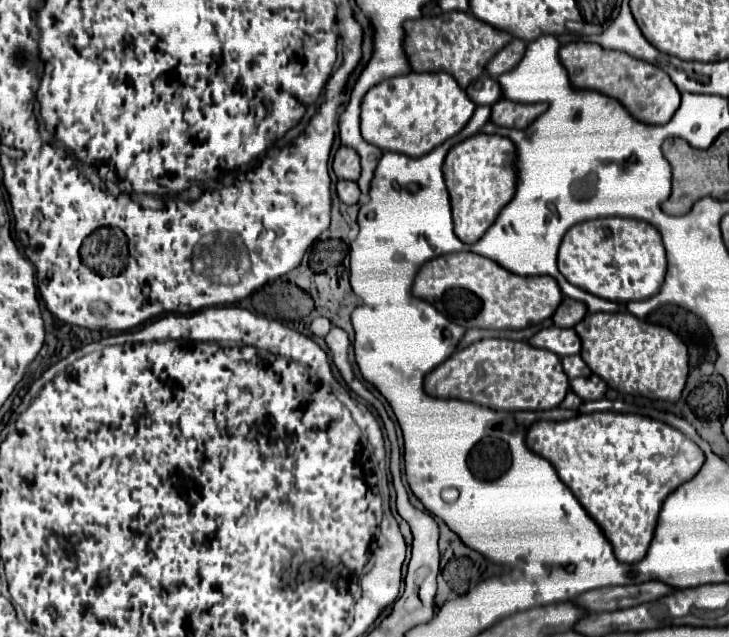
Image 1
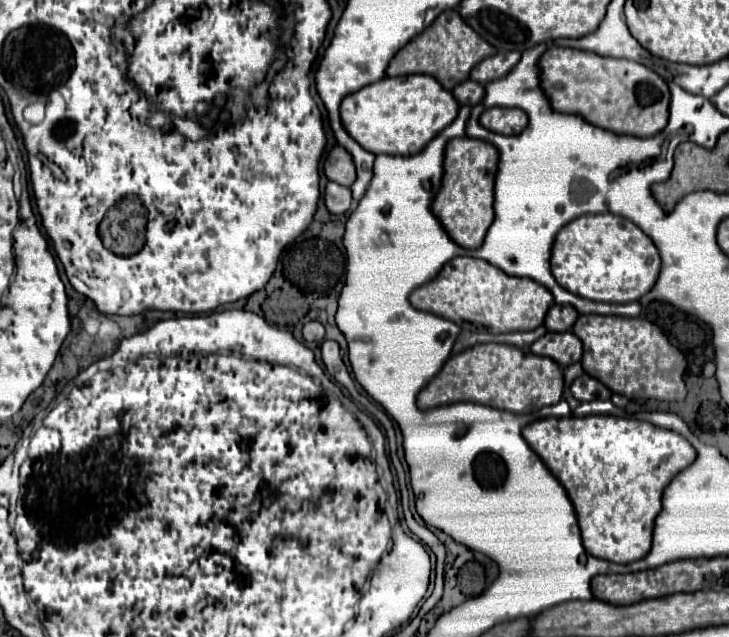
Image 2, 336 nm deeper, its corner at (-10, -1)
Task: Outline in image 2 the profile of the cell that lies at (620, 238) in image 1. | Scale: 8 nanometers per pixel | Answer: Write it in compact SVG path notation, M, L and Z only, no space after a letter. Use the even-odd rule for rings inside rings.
M612 213L582 215L564 225L556 235L550 263L554 277L564 289L574 295L606 303L638 301L654 287L662 265L652 239L632 221Z

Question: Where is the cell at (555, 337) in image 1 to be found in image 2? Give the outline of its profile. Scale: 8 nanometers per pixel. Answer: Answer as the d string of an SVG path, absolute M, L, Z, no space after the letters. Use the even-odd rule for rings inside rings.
M548 331L544 337L534 341L530 349L536 355L552 357L556 363L560 363L560 367L568 367L582 359L582 341L572 331L564 333Z

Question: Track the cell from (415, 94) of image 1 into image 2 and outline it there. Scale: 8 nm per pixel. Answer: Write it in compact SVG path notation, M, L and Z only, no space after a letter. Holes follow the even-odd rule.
M418 73L384 77L374 85L362 87L342 101L340 115L346 131L362 143L366 151L374 155L416 155L458 117L458 111L460 103L452 91L446 91L434 77Z

